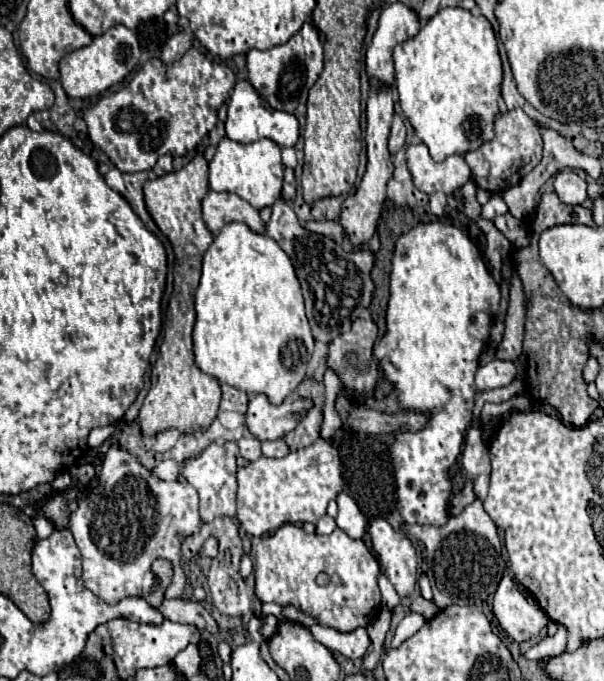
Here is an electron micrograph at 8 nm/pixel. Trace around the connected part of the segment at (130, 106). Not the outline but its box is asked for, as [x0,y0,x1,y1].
[84,46,236,172]

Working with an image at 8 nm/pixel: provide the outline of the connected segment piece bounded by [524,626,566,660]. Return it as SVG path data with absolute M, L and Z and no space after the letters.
M558 626L558 632L554 636L546 636L542 642L538 642L534 648L530 648L524 658L528 660L544 660L550 656L558 656L564 652L566 646L566 628Z

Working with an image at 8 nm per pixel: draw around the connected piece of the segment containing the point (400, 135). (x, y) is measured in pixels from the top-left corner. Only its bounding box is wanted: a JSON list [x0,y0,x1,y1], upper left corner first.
[390,114,406,154]

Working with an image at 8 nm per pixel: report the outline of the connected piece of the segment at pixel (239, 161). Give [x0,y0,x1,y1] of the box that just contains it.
[208,138,284,210]

